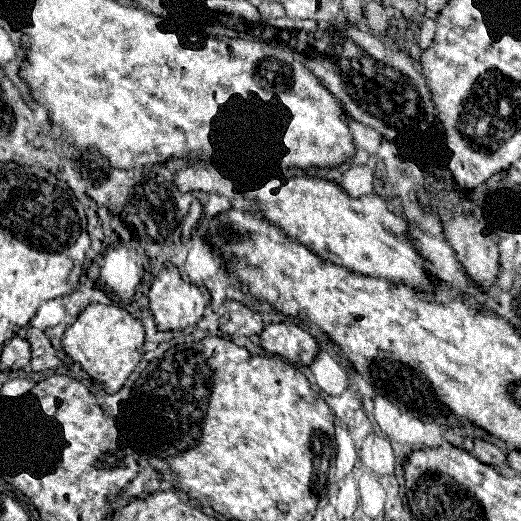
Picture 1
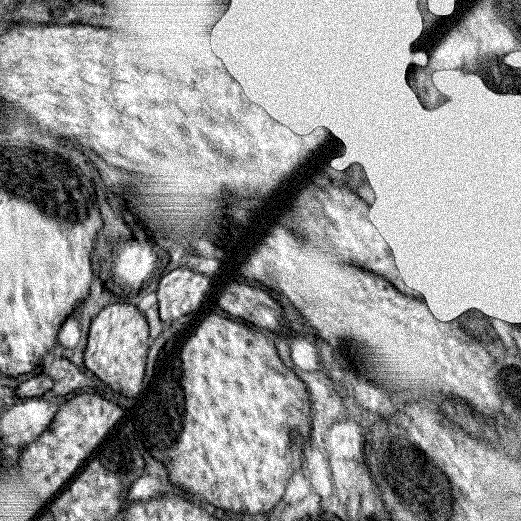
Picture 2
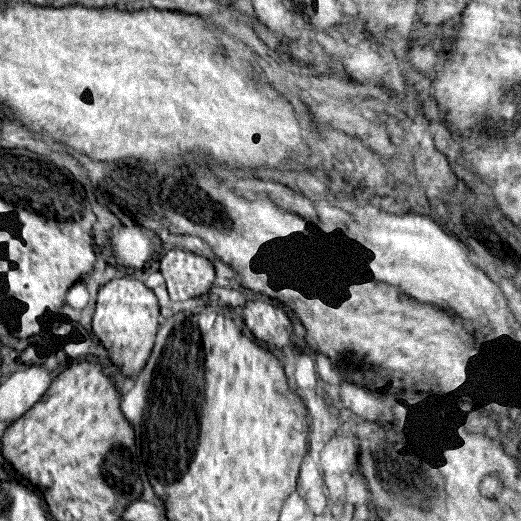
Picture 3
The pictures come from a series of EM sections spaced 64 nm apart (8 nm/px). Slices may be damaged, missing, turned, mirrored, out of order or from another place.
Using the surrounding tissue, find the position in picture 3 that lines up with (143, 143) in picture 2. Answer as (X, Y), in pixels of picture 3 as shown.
(124, 127)

